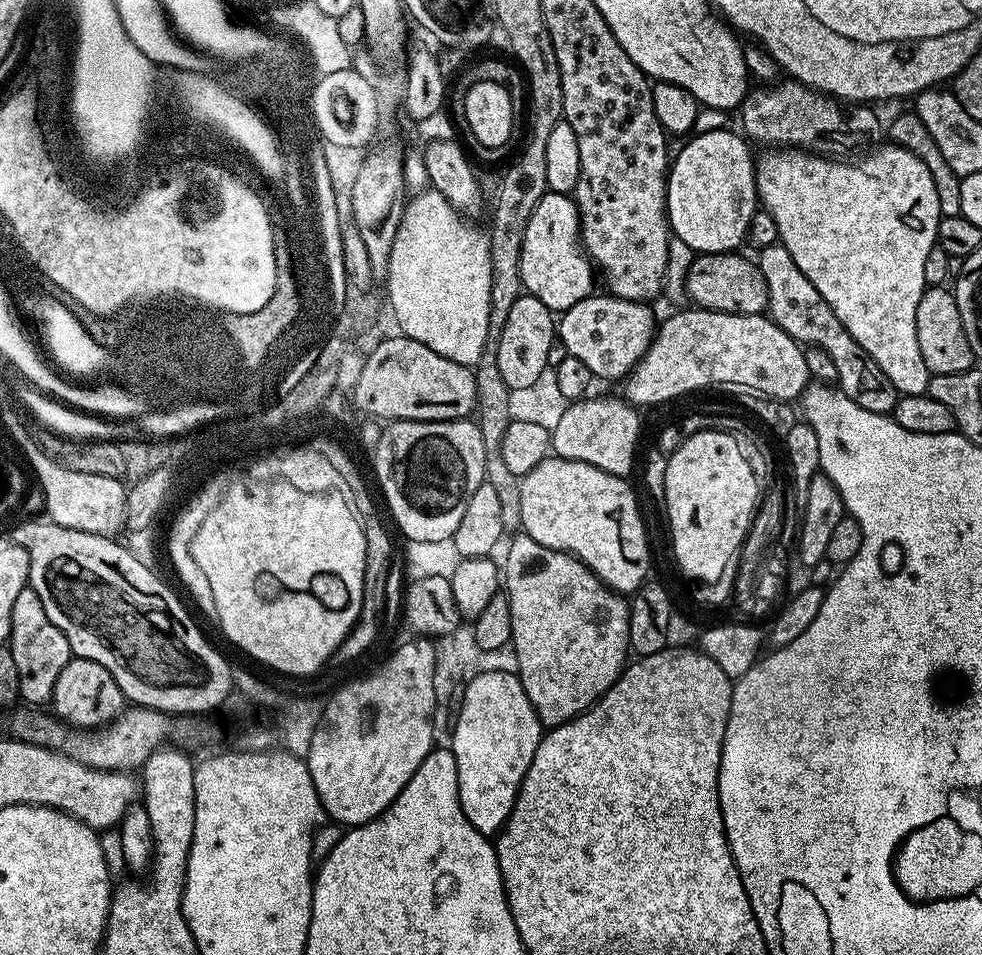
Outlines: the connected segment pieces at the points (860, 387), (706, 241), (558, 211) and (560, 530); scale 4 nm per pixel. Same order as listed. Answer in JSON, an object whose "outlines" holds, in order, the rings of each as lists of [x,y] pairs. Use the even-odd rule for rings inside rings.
{"outlines":[[[[779,242],[761,248],[758,263],[762,278],[766,280],[766,312],[771,320],[786,330],[786,334],[790,334],[790,338],[794,338],[797,344],[821,348],[830,354],[830,358],[834,358],[834,366],[838,366],[838,387],[846,394],[846,398],[858,402],[862,410],[891,413],[898,399],[894,382],[882,374],[882,366],[878,366],[878,362],[874,362],[874,358],[870,358],[870,354],[858,346],[846,326],[842,326],[834,310],[830,310],[826,298],[814,290],[814,282],[810,282],[810,278],[798,270],[794,258],[790,258],[790,250],[786,250],[786,246]]],[[[723,128],[715,129],[712,132],[702,132],[693,135],[688,145],[681,150],[680,153],[675,153],[674,159],[671,161],[668,169],[668,226],[671,235],[677,240],[686,242],[686,246],[690,246],[693,253],[703,254],[706,252],[734,252],[741,246],[740,243],[745,243],[746,237],[749,235],[752,226],[752,215],[758,211],[758,197],[756,194],[756,160],[754,159],[754,152],[747,148],[745,137],[739,131],[730,132]]],[[[547,191],[538,202],[530,222],[520,254],[520,282],[527,295],[538,298],[554,314],[563,314],[567,308],[593,295],[594,265],[580,243],[580,215],[575,199],[562,192]]],[[[550,454],[519,481],[520,524],[524,527],[521,528],[523,535],[534,538],[534,542],[547,548],[577,556],[604,583],[605,588],[621,594],[631,594],[649,579],[650,572],[648,536],[644,533],[644,520],[640,517],[636,496],[628,483],[625,477],[606,474],[606,470],[598,470],[598,466]]]]}

